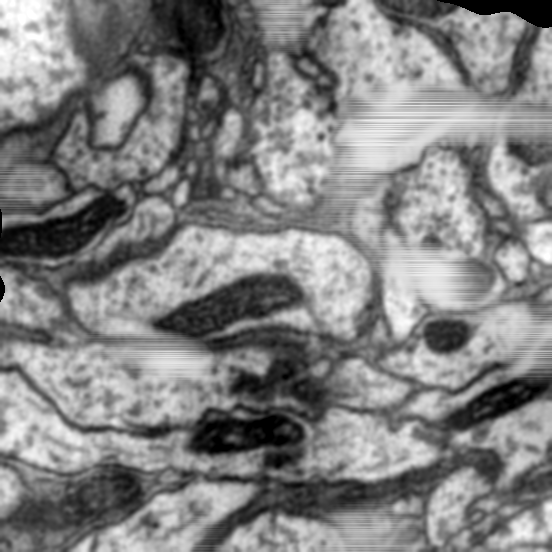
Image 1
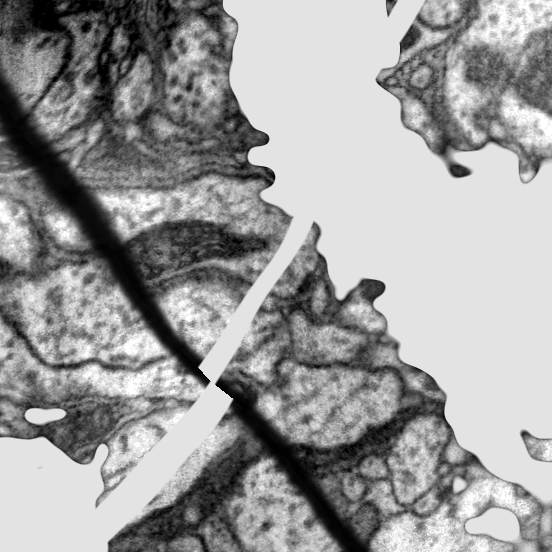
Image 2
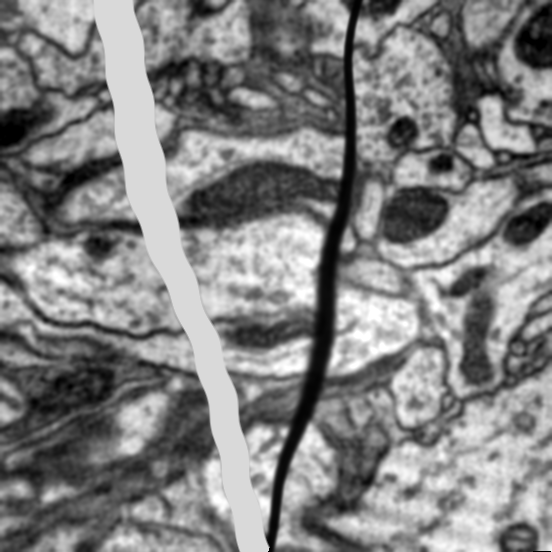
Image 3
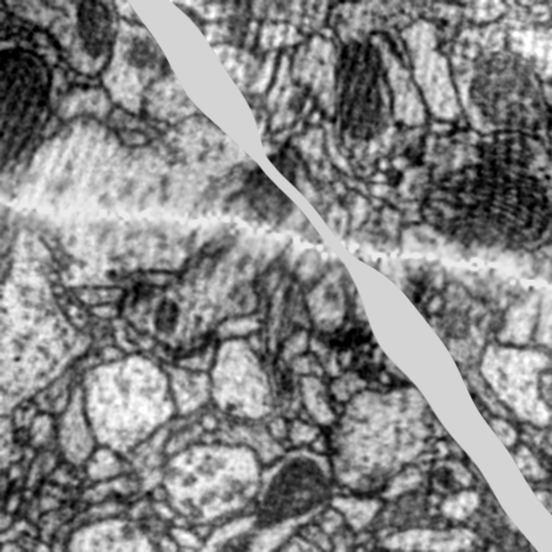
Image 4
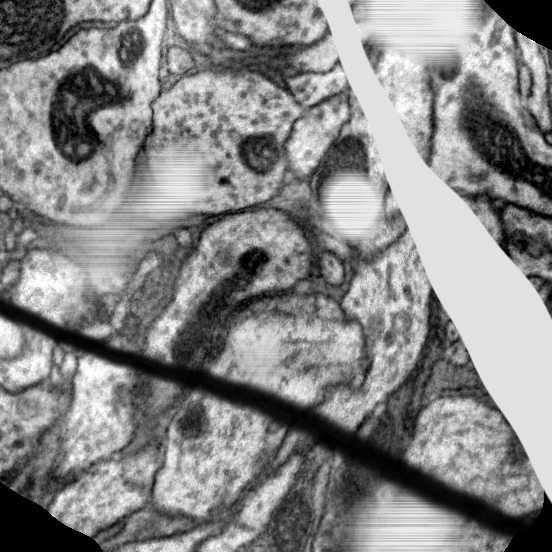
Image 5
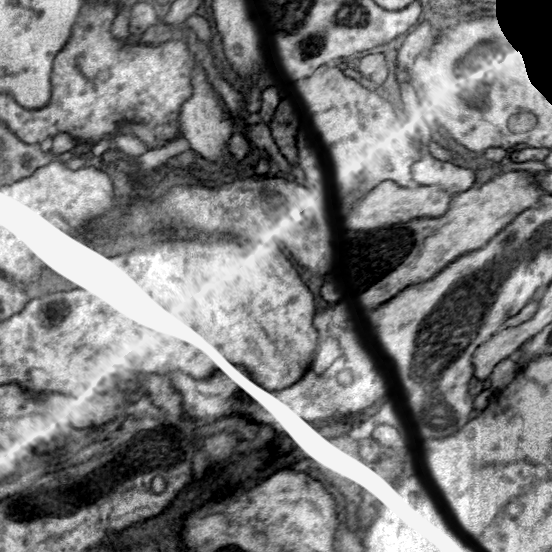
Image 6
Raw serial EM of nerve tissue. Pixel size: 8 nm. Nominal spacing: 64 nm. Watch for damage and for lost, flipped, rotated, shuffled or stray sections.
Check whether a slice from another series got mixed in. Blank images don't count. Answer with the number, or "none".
4

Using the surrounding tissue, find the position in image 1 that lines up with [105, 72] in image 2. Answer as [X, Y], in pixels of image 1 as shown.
[195, 117]

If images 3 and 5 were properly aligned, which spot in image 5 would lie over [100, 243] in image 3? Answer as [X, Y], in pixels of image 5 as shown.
[192, 422]

